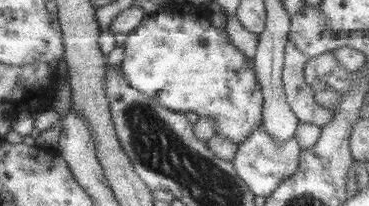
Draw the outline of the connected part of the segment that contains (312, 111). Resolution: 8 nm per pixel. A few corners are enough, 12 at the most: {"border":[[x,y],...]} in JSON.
{"border":[[288,41],[282,84],[301,122],[318,127],[334,111],[316,106],[304,70],[310,56]]}

